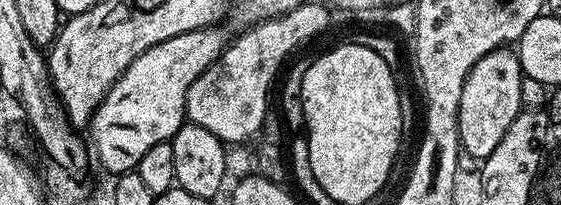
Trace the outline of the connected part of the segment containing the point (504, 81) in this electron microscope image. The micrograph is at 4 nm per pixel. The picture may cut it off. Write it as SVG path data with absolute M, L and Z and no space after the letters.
M510 47L495 48L485 58L469 70L469 78L465 78L465 86L461 90L461 106L459 107L459 143L462 151L467 152L481 162L493 154L497 142L509 130L509 122L517 118L523 108L521 102L521 82L524 72L516 53Z

